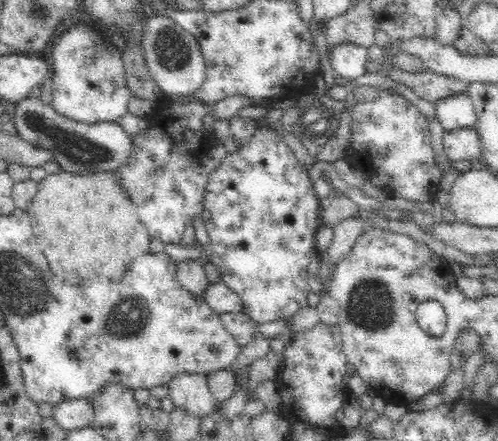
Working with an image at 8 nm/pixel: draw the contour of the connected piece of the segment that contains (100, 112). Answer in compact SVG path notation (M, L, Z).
M86 23L66 25L55 37L51 57L53 97L50 105L58 115L94 124L118 122L128 112L130 91L126 86L122 54L98 29Z

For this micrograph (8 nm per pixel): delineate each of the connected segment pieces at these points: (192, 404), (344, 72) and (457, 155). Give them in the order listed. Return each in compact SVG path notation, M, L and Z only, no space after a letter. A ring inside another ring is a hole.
M183 372L169 383L168 396L175 406L184 408L189 414L203 419L212 416L220 408L208 386L207 375Z
M352 43L340 44L328 51L330 65L335 74L348 81L366 74L367 49Z
M474 127L444 131L443 149L446 158L455 161L481 160L482 147Z

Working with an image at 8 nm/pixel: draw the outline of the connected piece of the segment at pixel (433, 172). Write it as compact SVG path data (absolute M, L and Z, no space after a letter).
M378 90L378 96L371 101L356 103L351 113L351 136L353 141L347 148L346 159L364 174L374 186L385 189L393 196L400 196L410 202L433 200L440 190L440 178L443 173L435 161L434 148L430 144L430 128L428 119L416 105L404 98L400 93L390 90Z

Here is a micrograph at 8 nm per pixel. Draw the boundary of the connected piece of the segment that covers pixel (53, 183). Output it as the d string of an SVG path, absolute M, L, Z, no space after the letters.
M59 170L56 174L46 174L41 182L37 183L37 193L30 202L27 211L33 224L33 231L38 246L46 254L52 272L70 284L78 284L84 278L105 276L110 280L120 280L129 264L137 257L148 253L151 236L149 229L139 219L135 202L125 193L120 185L119 176L115 171L100 170L100 172L66 172Z

